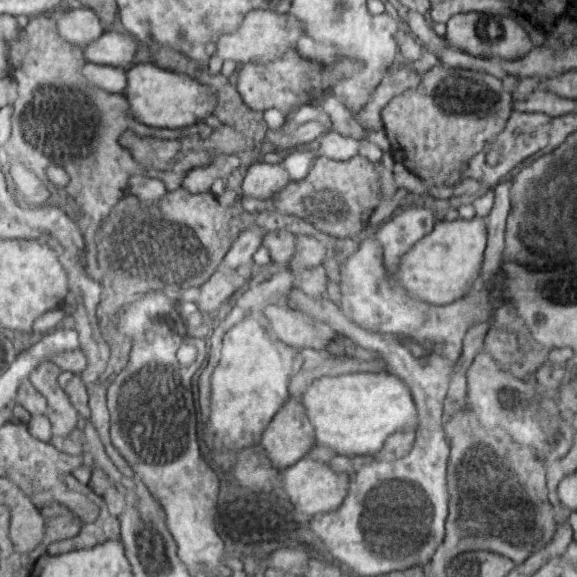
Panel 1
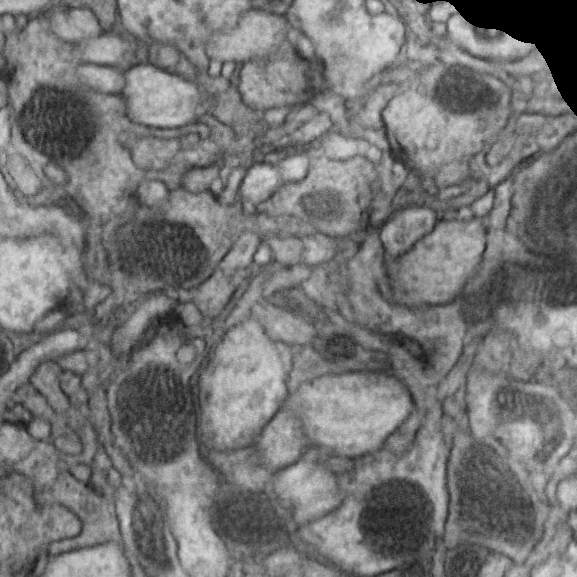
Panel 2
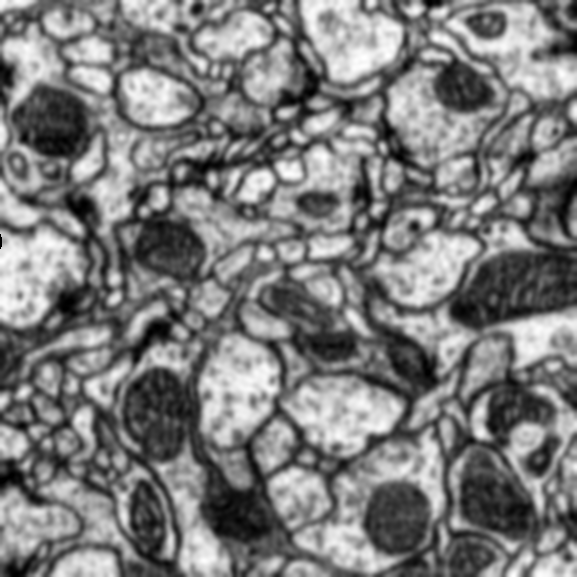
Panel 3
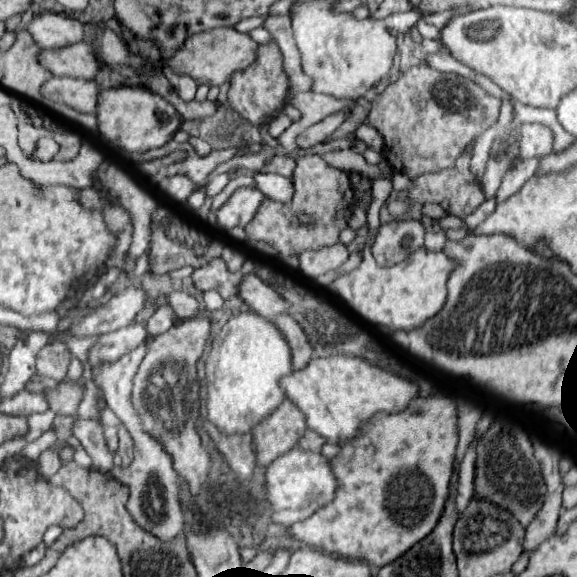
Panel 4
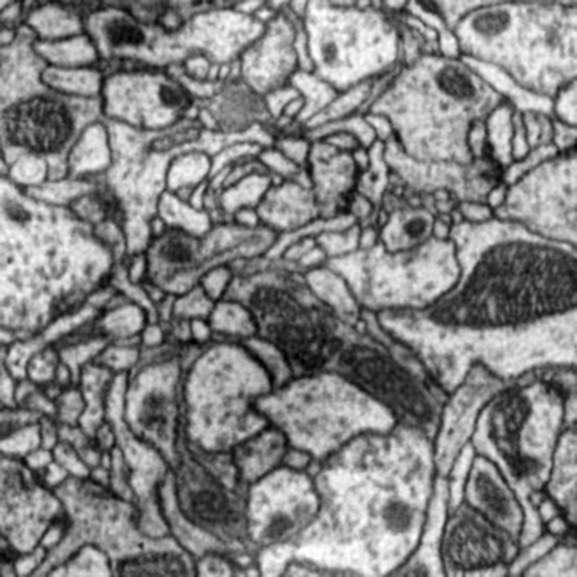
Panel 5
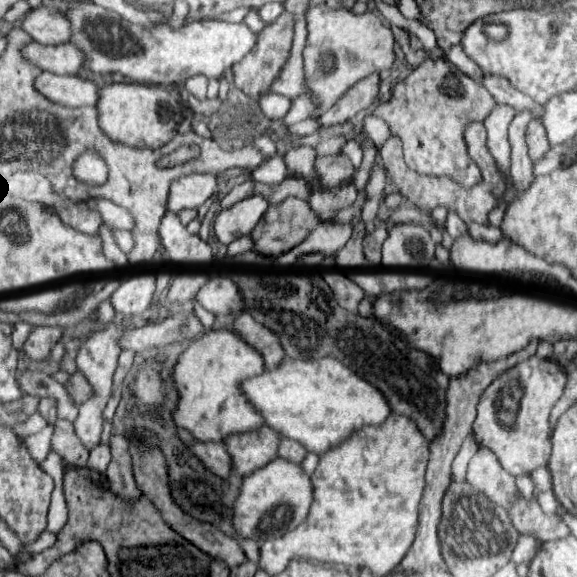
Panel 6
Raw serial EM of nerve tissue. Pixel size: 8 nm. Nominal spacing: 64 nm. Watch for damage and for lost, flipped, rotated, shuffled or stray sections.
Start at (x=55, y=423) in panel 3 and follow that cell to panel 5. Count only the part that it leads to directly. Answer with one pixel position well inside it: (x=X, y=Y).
(x=69, y=405)

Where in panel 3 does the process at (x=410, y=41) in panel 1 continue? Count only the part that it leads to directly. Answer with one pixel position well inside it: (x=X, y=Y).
(x=430, y=55)

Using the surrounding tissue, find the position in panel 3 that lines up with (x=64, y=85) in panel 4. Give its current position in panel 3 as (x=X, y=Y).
(x=72, y=73)

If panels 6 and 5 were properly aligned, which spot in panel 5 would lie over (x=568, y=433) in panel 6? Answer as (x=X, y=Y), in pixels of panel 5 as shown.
(x=568, y=452)

